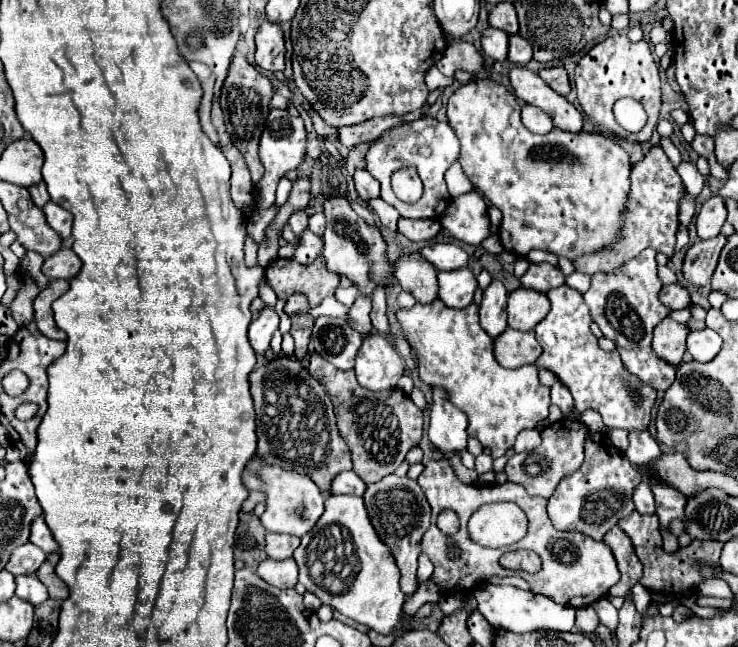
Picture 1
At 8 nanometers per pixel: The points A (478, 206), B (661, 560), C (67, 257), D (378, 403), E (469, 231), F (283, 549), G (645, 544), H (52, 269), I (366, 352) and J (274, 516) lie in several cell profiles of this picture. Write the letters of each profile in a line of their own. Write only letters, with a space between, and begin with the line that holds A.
A E
B G
C H
D
F
I
J

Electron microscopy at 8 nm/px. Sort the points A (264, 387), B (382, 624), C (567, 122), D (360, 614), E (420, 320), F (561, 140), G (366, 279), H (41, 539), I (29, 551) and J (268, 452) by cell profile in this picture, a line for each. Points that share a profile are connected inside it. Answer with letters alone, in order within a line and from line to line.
A J
B D
C
E
F
G
H
I

